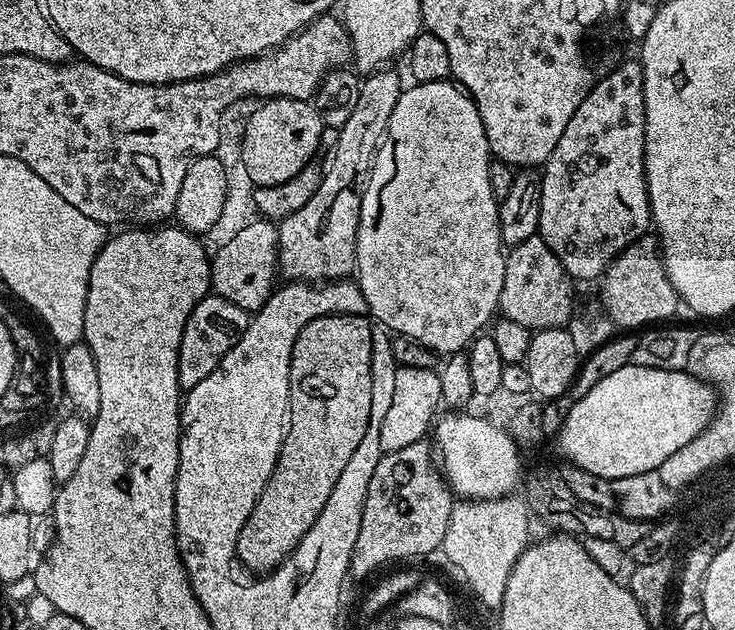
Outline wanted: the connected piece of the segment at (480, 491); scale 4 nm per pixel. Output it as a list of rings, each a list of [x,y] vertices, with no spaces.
[[[452,410],[447,414],[449,416],[441,415],[434,424],[434,436],[436,432],[436,440],[434,439],[434,452],[438,457],[439,467],[444,473],[444,478],[448,482],[448,487],[452,489],[453,493],[460,498],[471,498],[474,500],[501,500],[504,496],[511,496],[517,491],[516,487],[520,488],[522,484],[522,475],[520,476],[520,457],[522,452],[516,447],[515,441],[512,440],[512,436],[507,427],[502,426],[499,428],[492,420],[483,420],[483,415],[475,414],[476,416],[467,416],[467,411],[464,410]]]

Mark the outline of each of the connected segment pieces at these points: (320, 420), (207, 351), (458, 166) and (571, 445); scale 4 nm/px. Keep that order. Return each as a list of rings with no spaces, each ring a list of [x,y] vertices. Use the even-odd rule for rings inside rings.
[[[367,315],[323,316],[314,318],[314,322],[306,322],[306,326],[302,326],[302,330],[294,342],[288,371],[288,403],[286,405],[284,441],[280,447],[274,470],[270,474],[258,502],[254,502],[254,510],[250,510],[250,518],[246,518],[246,526],[242,526],[242,534],[238,534],[236,543],[236,559],[241,565],[244,563],[252,571],[249,573],[267,574],[274,571],[299,546],[304,535],[310,530],[310,526],[314,526],[318,514],[322,514],[322,506],[326,506],[326,498],[330,498],[330,494],[334,494],[334,486],[338,482],[338,478],[342,478],[342,470],[346,470],[346,462],[350,462],[350,458],[354,458],[354,450],[358,450],[358,442],[362,442],[362,438],[366,438],[366,426],[370,422],[370,390],[372,389],[372,326],[373,321]]]
[[[209,294],[194,306],[190,318],[186,318],[186,326],[182,330],[182,342],[178,346],[178,382],[181,389],[187,390],[198,386],[218,362],[238,342],[238,338],[246,330],[250,316],[234,302],[226,302],[226,298]]]
[[[448,80],[425,84],[413,83],[411,87],[405,87],[401,91],[398,106],[394,106],[394,114],[390,114],[388,130],[384,133],[380,148],[376,151],[376,163],[373,164],[372,172],[368,175],[368,183],[364,185],[364,197],[356,235],[354,276],[368,303],[371,319],[375,323],[383,324],[389,333],[408,336],[409,339],[420,343],[431,352],[444,354],[449,351],[448,344],[461,344],[461,346],[471,344],[477,336],[481,335],[482,330],[489,327],[490,321],[497,315],[502,294],[506,245],[500,239],[498,201],[494,198],[494,190],[490,190],[490,153],[486,142],[486,130],[482,126],[482,114],[478,114],[478,106],[474,106],[472,97],[463,88]]]
[[[627,364],[614,374],[606,374],[590,394],[573,403],[571,410],[558,429],[558,441],[564,456],[573,460],[584,472],[601,476],[605,482],[624,478],[632,474],[657,471],[682,446],[698,440],[706,431],[717,413],[718,392],[705,380],[685,370],[651,368],[648,365]]]

